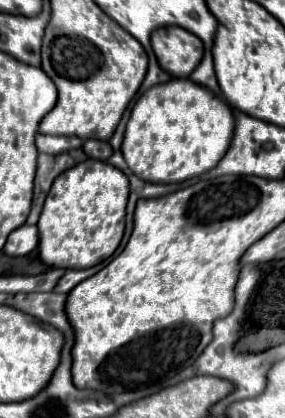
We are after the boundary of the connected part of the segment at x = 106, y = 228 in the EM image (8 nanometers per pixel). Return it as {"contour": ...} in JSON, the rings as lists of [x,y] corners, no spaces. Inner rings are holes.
{"contour":[[[86,159],[58,175],[38,221],[40,259],[62,269],[88,269],[110,259],[124,237],[126,201],[126,175],[104,161]]]}

